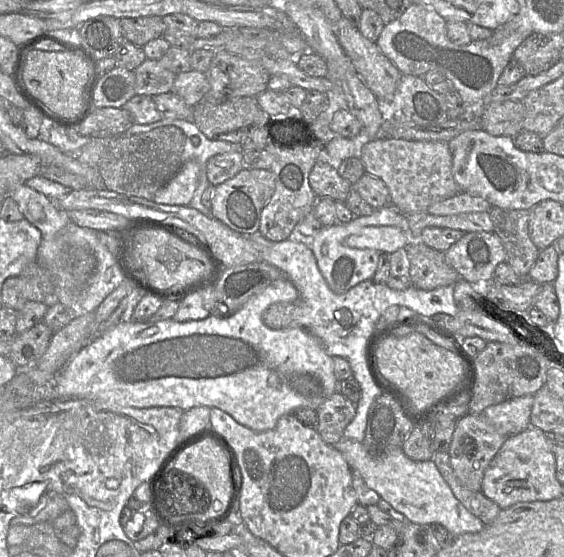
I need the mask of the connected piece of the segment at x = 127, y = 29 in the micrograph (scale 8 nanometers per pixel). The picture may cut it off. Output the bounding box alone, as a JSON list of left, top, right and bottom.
[119,16,165,47]

